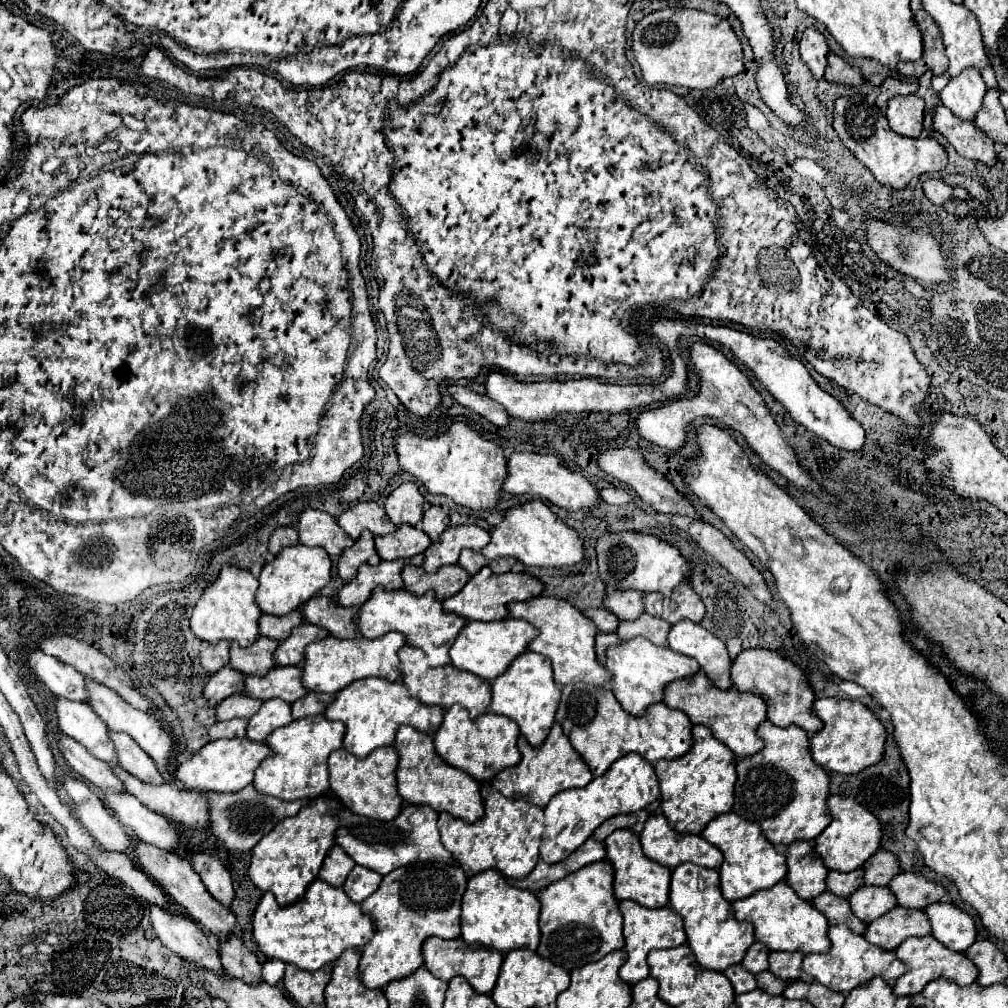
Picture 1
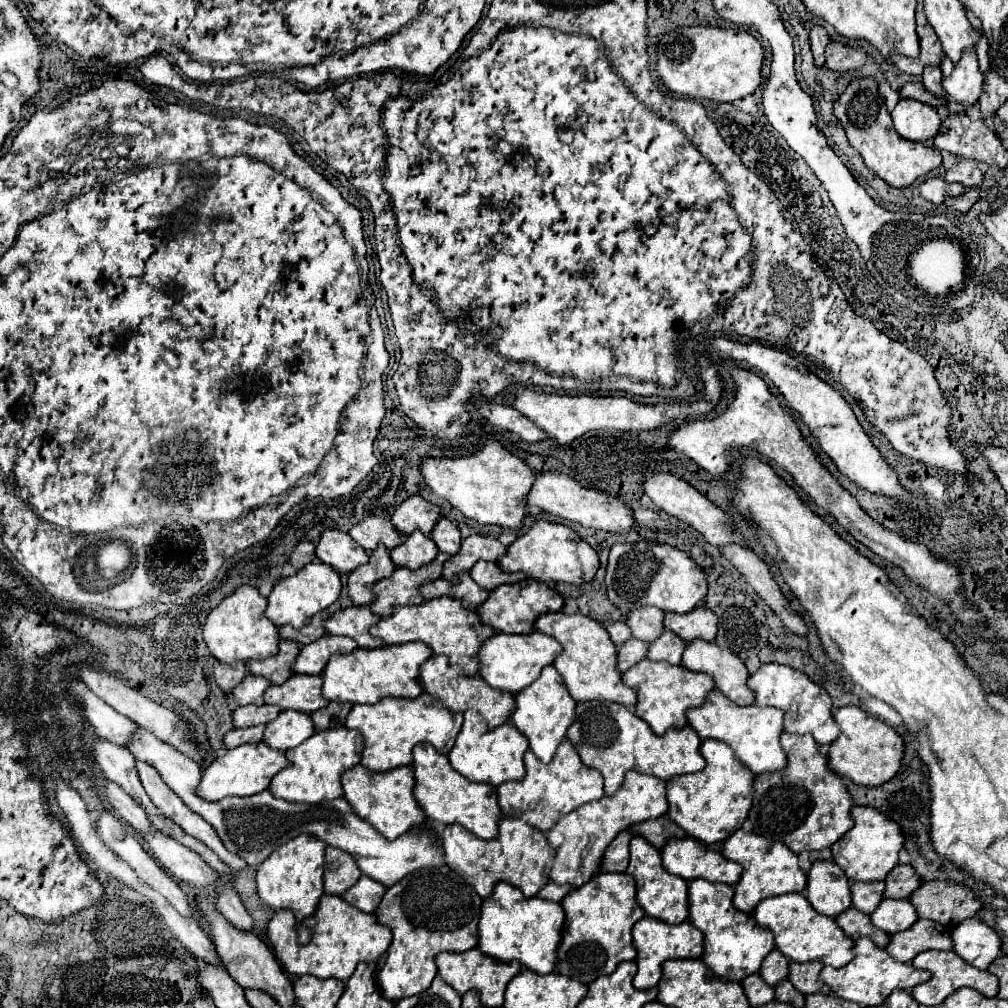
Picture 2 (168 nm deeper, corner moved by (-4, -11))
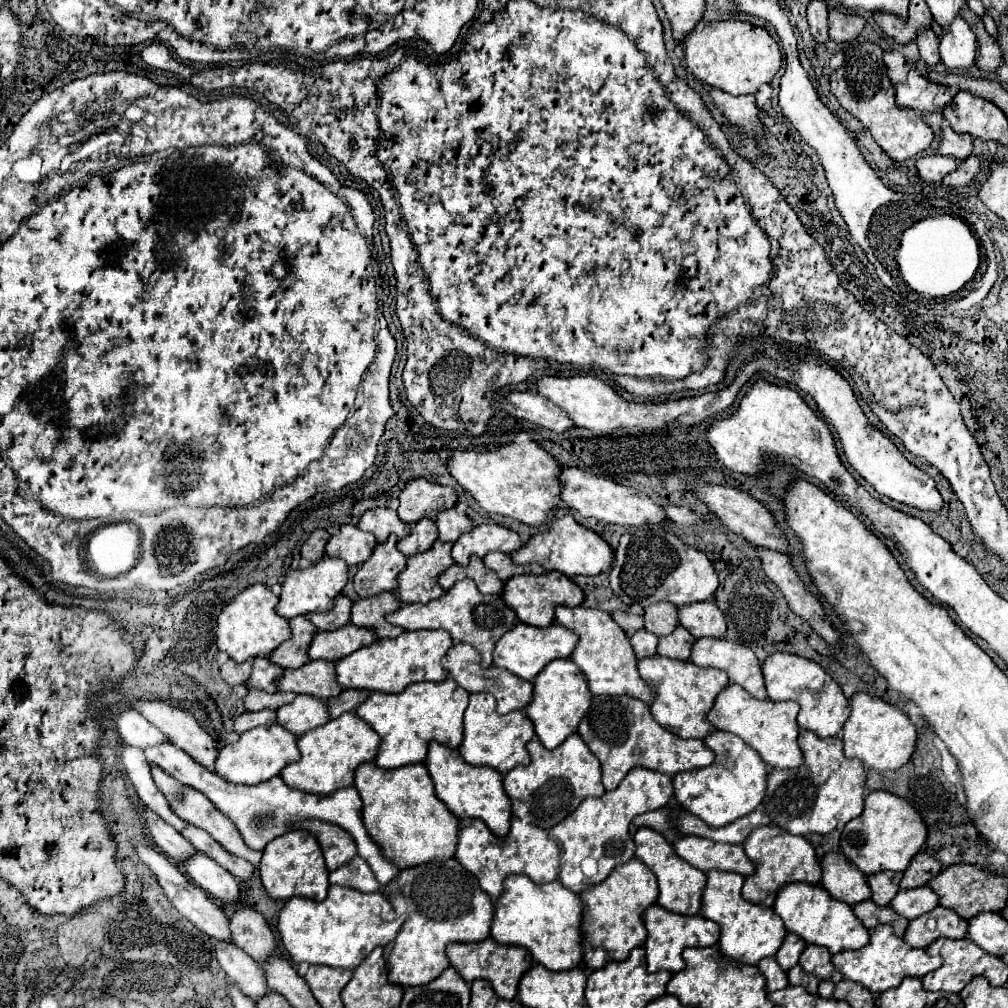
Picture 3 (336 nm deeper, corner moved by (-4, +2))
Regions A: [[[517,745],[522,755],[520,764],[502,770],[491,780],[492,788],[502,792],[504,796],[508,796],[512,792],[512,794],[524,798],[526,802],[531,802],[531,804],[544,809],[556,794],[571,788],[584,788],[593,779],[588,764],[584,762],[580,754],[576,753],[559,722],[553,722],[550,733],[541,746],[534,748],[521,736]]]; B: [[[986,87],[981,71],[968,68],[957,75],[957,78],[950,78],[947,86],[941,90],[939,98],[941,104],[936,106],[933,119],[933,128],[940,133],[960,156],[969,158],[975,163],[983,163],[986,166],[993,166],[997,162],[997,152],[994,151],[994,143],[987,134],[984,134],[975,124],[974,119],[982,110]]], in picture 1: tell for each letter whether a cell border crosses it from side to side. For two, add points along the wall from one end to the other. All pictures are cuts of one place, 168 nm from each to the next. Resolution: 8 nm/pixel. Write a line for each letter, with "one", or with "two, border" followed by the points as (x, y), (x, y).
A: one
B: two, border (941, 104), (945, 105), (957, 117), (966, 121), (972, 121)

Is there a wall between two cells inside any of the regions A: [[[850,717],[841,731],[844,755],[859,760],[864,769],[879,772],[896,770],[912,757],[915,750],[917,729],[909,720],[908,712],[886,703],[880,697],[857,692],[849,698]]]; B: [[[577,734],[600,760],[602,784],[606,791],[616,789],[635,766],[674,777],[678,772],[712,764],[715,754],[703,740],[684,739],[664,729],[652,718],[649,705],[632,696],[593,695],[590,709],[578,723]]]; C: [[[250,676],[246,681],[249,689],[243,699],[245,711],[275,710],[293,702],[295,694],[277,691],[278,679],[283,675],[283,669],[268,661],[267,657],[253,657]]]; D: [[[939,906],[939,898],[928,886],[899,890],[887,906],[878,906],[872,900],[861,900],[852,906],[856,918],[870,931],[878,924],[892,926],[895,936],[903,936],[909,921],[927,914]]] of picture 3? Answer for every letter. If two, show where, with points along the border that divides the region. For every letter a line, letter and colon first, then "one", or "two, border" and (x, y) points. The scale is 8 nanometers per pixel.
A: one
B: one
C: two, border (249, 689), (253, 687), (263, 691), (276, 691)
D: two, border (887, 907), (890, 907), (908, 921)

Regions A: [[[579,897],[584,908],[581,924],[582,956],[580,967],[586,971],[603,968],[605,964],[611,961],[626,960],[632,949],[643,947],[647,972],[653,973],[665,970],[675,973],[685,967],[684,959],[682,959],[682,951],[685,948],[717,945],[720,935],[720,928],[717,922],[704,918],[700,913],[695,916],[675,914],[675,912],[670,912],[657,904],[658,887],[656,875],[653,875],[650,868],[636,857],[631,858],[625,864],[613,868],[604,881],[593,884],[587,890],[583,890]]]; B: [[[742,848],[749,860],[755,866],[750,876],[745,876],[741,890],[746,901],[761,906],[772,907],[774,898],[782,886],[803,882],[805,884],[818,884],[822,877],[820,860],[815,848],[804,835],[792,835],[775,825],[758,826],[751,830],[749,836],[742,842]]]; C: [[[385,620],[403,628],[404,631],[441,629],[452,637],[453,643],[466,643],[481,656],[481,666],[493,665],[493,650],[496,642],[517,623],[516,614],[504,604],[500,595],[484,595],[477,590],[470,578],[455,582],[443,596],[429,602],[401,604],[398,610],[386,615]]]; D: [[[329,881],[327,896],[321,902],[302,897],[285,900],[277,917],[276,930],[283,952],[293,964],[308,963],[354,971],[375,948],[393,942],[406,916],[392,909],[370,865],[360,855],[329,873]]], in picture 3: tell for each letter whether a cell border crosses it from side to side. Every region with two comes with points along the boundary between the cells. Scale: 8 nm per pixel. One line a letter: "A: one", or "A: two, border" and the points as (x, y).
A: two, border (656, 903), (652, 903), (642, 913), (641, 919), (646, 930), (643, 946)
B: one
C: one
D: two, border (331, 885), (337, 884), (353, 887), (364, 892), (381, 891)

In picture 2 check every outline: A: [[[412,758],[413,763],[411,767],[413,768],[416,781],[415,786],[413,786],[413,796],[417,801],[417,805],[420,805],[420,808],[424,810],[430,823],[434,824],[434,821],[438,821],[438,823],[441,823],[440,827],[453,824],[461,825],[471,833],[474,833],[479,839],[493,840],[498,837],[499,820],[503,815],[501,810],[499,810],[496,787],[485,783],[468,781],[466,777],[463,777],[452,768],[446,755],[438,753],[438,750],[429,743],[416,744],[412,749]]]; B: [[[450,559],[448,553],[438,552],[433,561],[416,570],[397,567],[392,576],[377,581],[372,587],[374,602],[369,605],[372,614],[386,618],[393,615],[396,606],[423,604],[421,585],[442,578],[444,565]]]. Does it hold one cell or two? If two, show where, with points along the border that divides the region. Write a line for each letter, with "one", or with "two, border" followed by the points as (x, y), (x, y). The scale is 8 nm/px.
A: one
B: one

